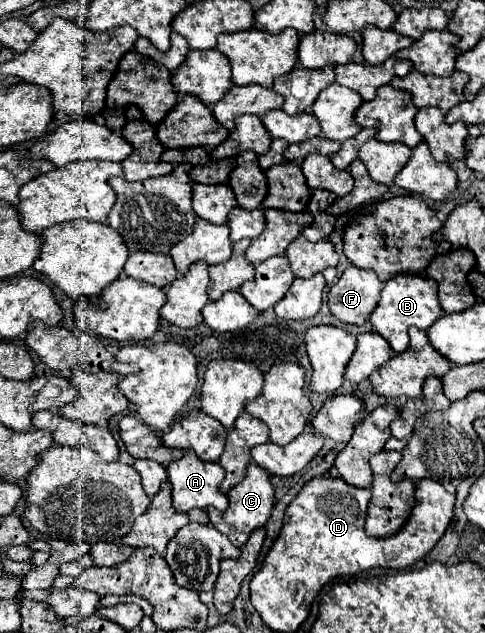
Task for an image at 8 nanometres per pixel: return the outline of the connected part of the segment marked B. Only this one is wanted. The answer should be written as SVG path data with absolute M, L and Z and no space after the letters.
M394 275L390 281L384 283L382 299L374 313L370 315L370 323L376 333L380 333L392 347L392 351L400 353L408 347L408 327L428 329L436 319L444 315L438 295L436 295L436 281L428 279L426 275Z

